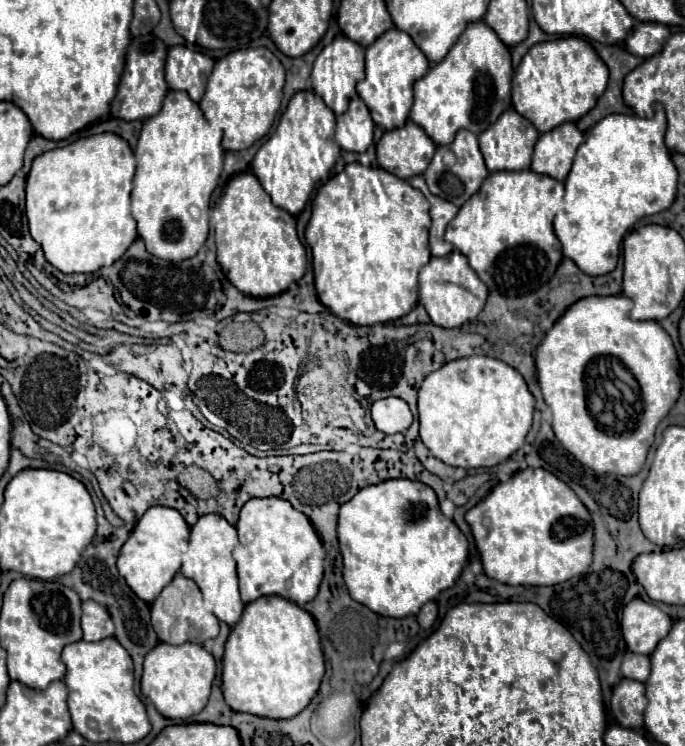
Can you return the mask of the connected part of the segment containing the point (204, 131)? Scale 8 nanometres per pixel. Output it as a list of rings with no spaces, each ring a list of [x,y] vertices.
[[[168,91],[160,113],[144,121],[134,151],[138,165],[132,189],[132,215],[138,221],[138,235],[152,255],[166,261],[182,261],[194,257],[204,245],[209,234],[210,198],[218,185],[224,161],[220,137],[222,135],[210,127],[198,103],[192,101],[186,91]]]

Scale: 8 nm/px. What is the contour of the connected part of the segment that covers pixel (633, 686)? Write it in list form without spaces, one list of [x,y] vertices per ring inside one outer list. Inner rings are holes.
[[[622,679],[614,687],[612,695],[612,713],[622,727],[642,729],[644,727],[644,709],[648,701],[644,695],[644,683],[634,679]]]

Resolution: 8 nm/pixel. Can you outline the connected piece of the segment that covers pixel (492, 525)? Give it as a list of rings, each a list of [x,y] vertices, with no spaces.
[[[526,467],[508,481],[498,483],[476,507],[466,513],[466,521],[474,533],[476,547],[484,565],[484,573],[508,585],[556,585],[584,573],[592,563],[594,529],[592,517],[578,495],[550,471]]]

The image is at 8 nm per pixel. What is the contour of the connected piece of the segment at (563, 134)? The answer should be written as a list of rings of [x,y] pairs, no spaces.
[[[562,123],[560,127],[542,133],[532,155],[532,171],[564,181],[572,167],[574,153],[582,143],[584,133],[574,123]]]

